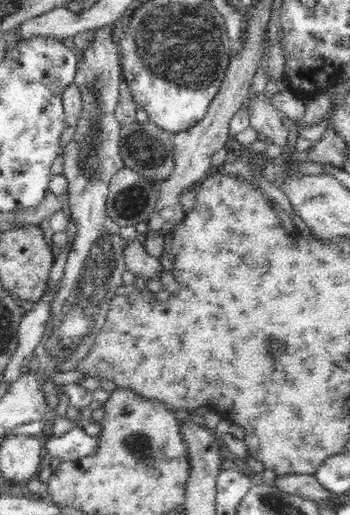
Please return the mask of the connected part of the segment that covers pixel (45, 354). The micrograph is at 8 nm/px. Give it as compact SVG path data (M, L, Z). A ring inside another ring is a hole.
M110 26L94 29L92 42L79 55L78 66L74 75L75 85L83 96L83 111L81 119L77 121L76 133L71 143L64 149L64 171L63 176L67 178L68 187L66 194L69 198L69 211L72 221L77 224L77 233L73 239L73 245L67 261L63 276L60 278L56 296L50 307L50 318L46 325L43 337L38 347L32 351L32 366L41 370L49 379L57 372L74 371L78 369L79 361L83 361L91 347L94 339L99 335L106 322L107 312L111 307L111 300L122 285L123 273L126 265L123 259L123 249L126 245L120 237L119 225L116 225L109 217L106 203L109 193L110 181L121 169L125 168L123 156L121 156L121 127L122 124L115 118L115 109L119 104L120 88L122 83L122 67L120 50L113 40L113 31Z

